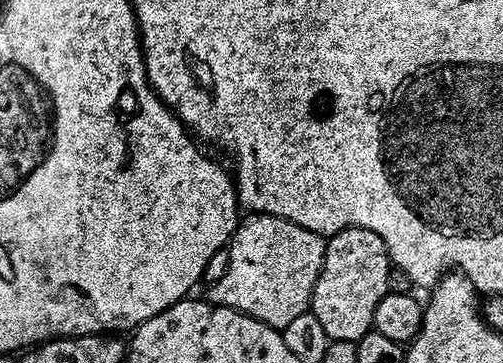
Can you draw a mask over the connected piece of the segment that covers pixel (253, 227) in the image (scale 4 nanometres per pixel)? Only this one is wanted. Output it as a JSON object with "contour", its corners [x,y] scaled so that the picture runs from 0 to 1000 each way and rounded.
{"contour":[[[493,587],[459,647],[455,738],[447,738],[447,760],[439,760],[439,771],[421,777],[410,791],[410,829],[423,843],[463,848],[471,860],[503,871],[529,898],[561,915],[590,871],[616,857],[622,793],[630,782],[630,760],[646,716],[648,680],[644,647],[614,639],[614,628],[598,628],[598,617],[583,617],[565,601],[527,587]]]}

